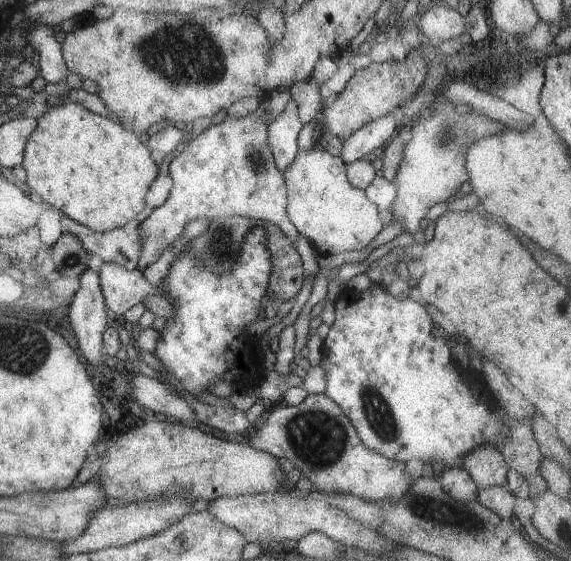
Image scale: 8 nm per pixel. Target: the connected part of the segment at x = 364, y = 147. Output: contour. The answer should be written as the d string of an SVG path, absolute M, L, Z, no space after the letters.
M393 111L376 121L369 121L345 139L347 141L343 143L340 159L347 165L361 157L371 156L376 149L385 148L397 134L397 126Z

